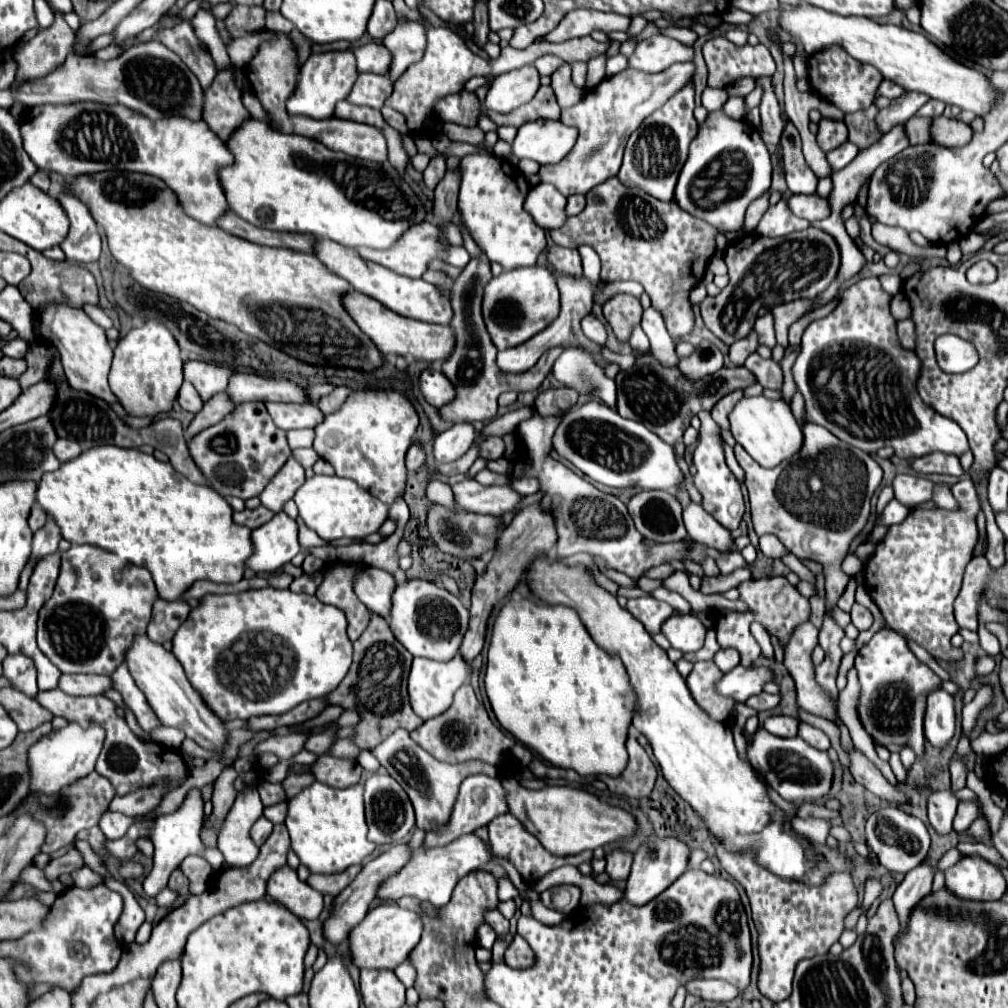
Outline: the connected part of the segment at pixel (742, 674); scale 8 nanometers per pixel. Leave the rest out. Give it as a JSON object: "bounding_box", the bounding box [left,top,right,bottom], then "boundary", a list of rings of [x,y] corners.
{"bounding_box":[716,667,772,701],"boundary":[[[734,667],[732,671],[724,673],[722,679],[716,683],[716,693],[722,697],[732,697],[734,701],[746,701],[748,697],[762,691],[762,685],[772,681],[772,671],[764,667]]]}

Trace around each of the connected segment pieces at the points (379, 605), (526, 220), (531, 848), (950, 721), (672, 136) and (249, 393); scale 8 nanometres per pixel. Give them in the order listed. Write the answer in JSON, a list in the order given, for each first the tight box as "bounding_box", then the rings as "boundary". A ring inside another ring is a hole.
[{"bounding_box":[356,569,396,621],"boundary":[[[368,569],[364,577],[356,579],[356,595],[358,599],[376,615],[390,621],[392,609],[392,593],[396,589],[396,579],[392,573],[384,569]]]},{"bounding_box":[458,155,546,269],"boundary":[[[466,155],[460,161],[462,167],[462,181],[460,181],[460,195],[458,195],[458,209],[462,213],[462,219],[472,233],[474,241],[482,247],[486,257],[490,261],[498,261],[504,269],[516,269],[524,265],[534,265],[540,251],[546,249],[546,233],[540,229],[532,215],[524,209],[524,197],[530,191],[526,179],[518,169],[514,169],[506,159],[498,159],[496,155]]]},{"bounding_box":[488,819,592,883],"boundary":[[[494,819],[488,823],[488,833],[490,833],[490,845],[492,851],[502,855],[504,859],[512,861],[514,867],[518,869],[518,873],[524,877],[524,881],[532,883],[538,881],[538,877],[546,875],[548,871],[562,867],[562,865],[580,865],[584,861],[592,861],[592,853],[580,853],[580,857],[574,857],[574,861],[558,861],[558,857],[552,857],[542,845],[540,841],[526,831],[524,825],[520,825],[518,819]]]},{"bounding_box":[924,689,956,749],"boundary":[[[936,689],[928,695],[926,717],[924,717],[924,733],[932,747],[946,749],[956,731],[956,709],[954,697],[944,689]]]},{"bounding_box":[618,81,698,201],"boundary":[[[688,81],[674,97],[670,97],[664,103],[664,107],[646,117],[642,125],[630,135],[618,179],[624,185],[638,187],[660,201],[670,201],[678,173],[688,157],[688,145],[698,133],[698,123],[692,111],[694,111],[694,83]]]},{"bounding_box":[224,373,306,403],"boundary":[[[234,373],[224,389],[232,403],[244,401],[306,401],[302,387],[288,379],[266,379],[246,373]]]}]

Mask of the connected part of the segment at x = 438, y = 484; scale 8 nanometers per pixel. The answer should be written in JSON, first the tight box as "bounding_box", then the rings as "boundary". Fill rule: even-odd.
{"bounding_box":[428,481,454,511],"boundary":[[[432,481],[430,485],[428,485],[428,497],[434,501],[434,503],[440,503],[440,505],[444,505],[446,509],[450,509],[450,511],[454,511],[454,497],[452,497],[452,489],[450,489],[450,485],[446,485],[446,483],[442,483],[442,481]]]}

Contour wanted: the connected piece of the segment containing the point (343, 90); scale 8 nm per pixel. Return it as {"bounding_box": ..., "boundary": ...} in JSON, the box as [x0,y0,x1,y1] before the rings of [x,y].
{"bounding_box":[286,51,358,119],"boundary":[[[330,51],[330,53],[310,55],[308,61],[300,67],[294,93],[286,101],[288,115],[306,115],[312,119],[332,117],[334,105],[348,97],[356,77],[358,77],[358,71],[356,71],[356,59],[352,51]]]}

